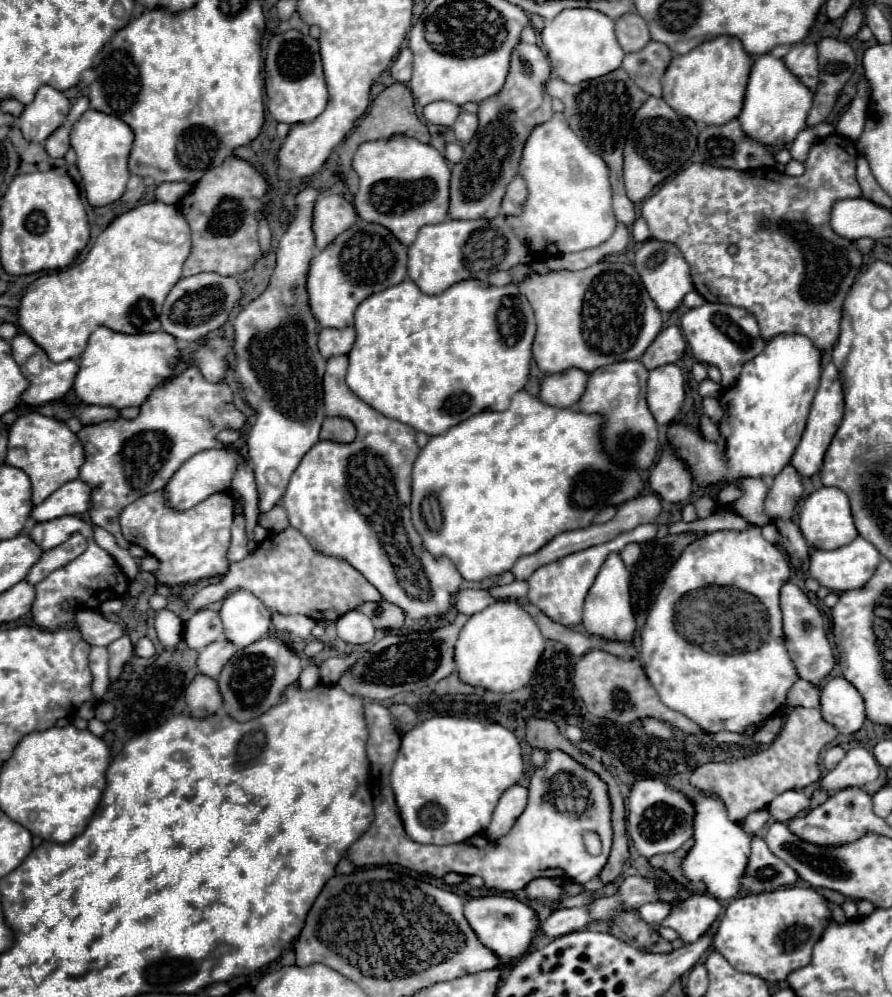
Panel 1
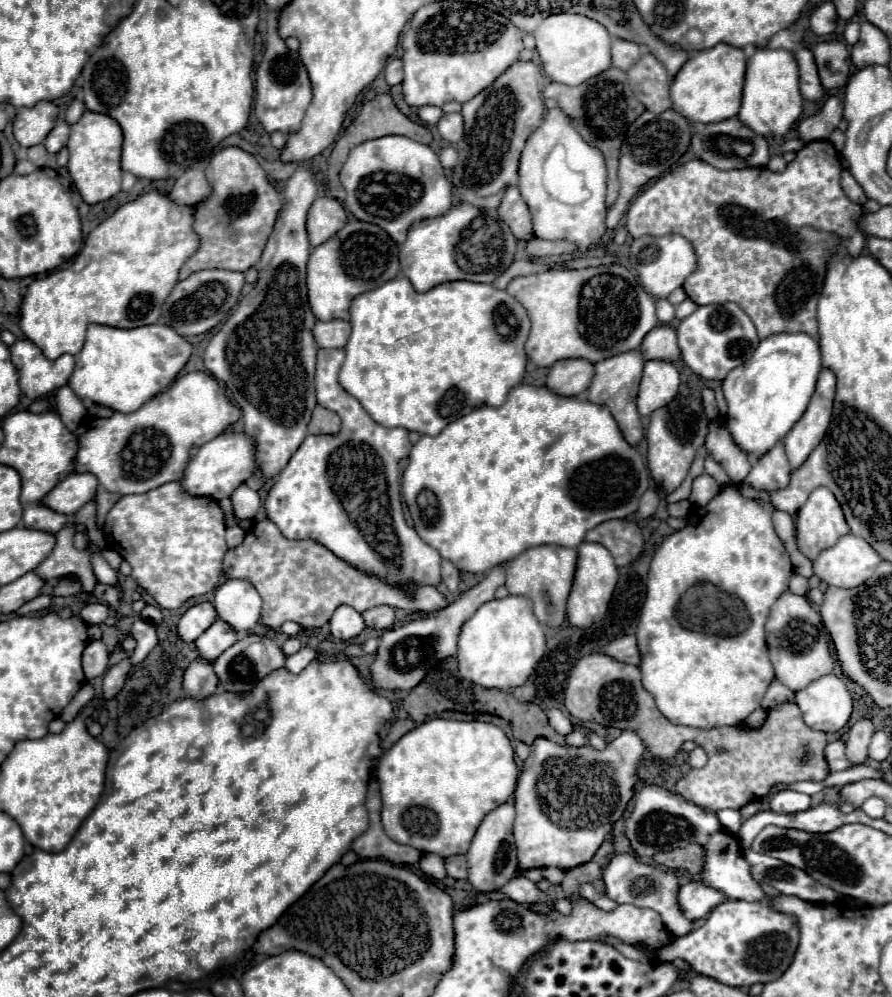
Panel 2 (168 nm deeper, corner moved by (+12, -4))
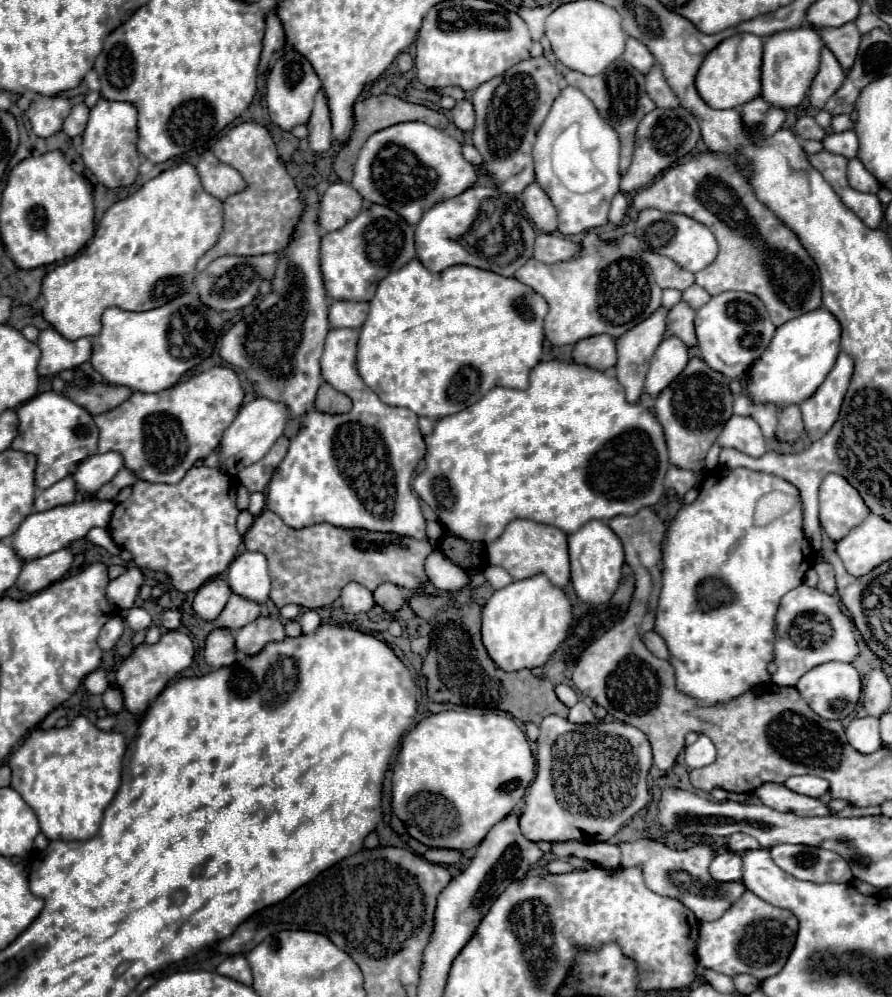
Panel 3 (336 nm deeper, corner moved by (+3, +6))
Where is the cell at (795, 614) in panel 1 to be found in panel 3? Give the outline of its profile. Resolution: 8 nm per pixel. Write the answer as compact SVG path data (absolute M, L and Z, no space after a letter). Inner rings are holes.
M800 585L786 593L776 613L776 641L774 641L774 663L776 673L772 683L792 687L812 667L826 661L854 661L858 655L858 643L854 637L854 623L844 605L814 587Z

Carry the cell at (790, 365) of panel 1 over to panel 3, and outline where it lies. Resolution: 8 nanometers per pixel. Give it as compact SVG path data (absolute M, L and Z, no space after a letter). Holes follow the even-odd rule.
M824 307L780 325L764 355L750 369L750 399L756 403L772 403L776 407L808 399L820 387L820 381L824 381L840 353L840 331L838 319Z

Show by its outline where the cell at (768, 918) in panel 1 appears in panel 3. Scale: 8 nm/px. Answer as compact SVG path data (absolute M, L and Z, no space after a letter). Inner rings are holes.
M746 891L718 921L702 923L700 925L700 943L698 943L698 963L704 967L724 973L724 975L740 975L750 973L756 979L764 981L776 975L796 941L798 919L780 907L766 903L764 899L756 897L752 891Z

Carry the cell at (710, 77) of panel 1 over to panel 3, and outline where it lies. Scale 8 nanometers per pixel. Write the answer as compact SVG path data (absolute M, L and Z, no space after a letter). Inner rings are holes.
M754 33L732 35L706 55L696 77L696 89L702 95L702 99L714 109L742 107L744 103L756 99L762 91L760 67L762 67L762 39Z

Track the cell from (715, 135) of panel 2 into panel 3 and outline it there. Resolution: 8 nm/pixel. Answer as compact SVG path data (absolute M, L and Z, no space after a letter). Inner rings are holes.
M756 97L746 105L742 105L742 117L752 137L768 137L782 127L786 111L770 105L762 97Z

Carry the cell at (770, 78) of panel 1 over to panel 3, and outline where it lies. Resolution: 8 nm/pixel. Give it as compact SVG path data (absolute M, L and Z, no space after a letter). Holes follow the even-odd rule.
M808 25L770 35L770 39L764 45L764 59L762 59L762 97L768 103L782 109L800 105L800 101L806 97L810 89L812 79L818 73L822 45L824 43L818 31Z

